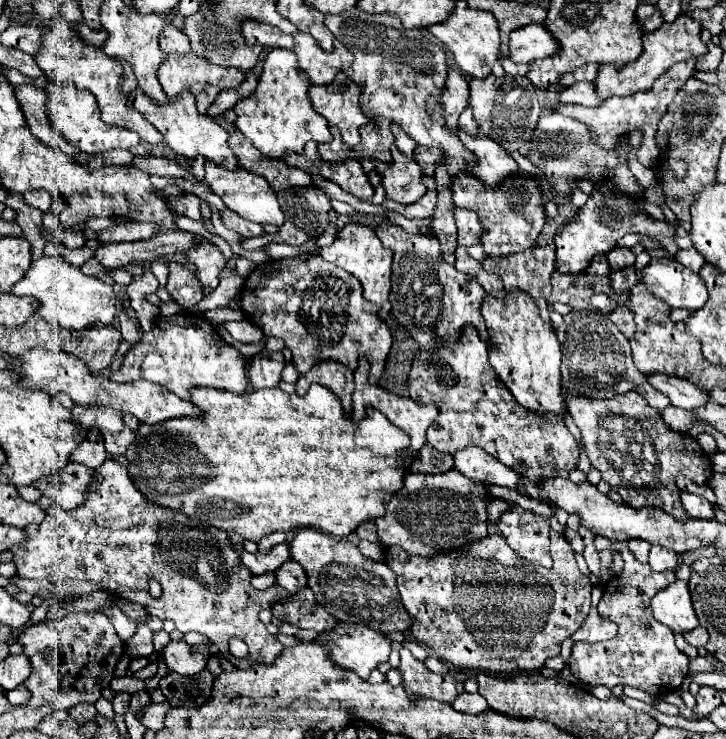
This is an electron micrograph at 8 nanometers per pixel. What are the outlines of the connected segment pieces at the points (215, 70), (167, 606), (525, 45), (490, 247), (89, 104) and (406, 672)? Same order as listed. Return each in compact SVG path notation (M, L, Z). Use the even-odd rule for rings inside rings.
M170 54L158 70L158 80L168 98L176 100L176 96L192 84L212 84L220 90L238 88L244 82L244 74L236 68L216 66L196 54Z
M108 458L100 468L94 470L92 484L88 486L88 496L84 504L80 504L80 508L64 512L56 504L50 506L46 510L44 522L38 526L28 526L26 540L20 546L12 546L10 552L14 554L14 564L20 578L46 578L52 582L92 580L100 584L108 594L118 594L120 598L142 604L148 614L160 620L172 620L180 632L200 632L208 636L220 648L222 656L226 656L226 660L230 660L232 664L236 664L236 660L230 656L228 650L230 638L240 638L252 644L250 654L246 656L248 662L268 660L264 664L272 664L284 650L284 646L266 632L266 626L260 624L258 612L274 604L278 598L290 594L280 586L254 590L250 586L252 574L240 564L240 554L232 548L232 540L226 532L208 526L190 526L190 520L180 512L148 504L128 478L126 468L120 466L116 460ZM148 576L160 580L164 588L160 598L152 598L148 594Z
M528 24L512 32L508 42L508 58L512 62L530 62L534 58L552 56L558 50L556 40L544 30L544 24Z
M522 170L520 174L504 180L494 188L484 186L470 172L462 172L458 174L452 186L452 200L456 206L474 210L484 220L484 226L488 228L488 232L480 236L480 242L488 256L506 256L506 254L516 254L530 248L536 242L542 226L546 224L540 184Z
M50 82L48 84L48 98L50 98L48 110L50 110L52 126L82 154L96 156L100 152L114 150L114 148L130 150L130 148L134 148L140 142L136 132L104 124L102 118L100 118L100 112L98 112L96 98L88 90L80 90L74 84L56 84L56 82Z
M406 648L400 650L400 666L398 670L402 672L404 678L404 686L408 688L408 694L418 694L418 696L426 696L426 698L436 698L442 702L452 704L458 696L456 692L456 680L452 676L440 676L434 674L426 668L426 664L422 664L420 660L416 660Z

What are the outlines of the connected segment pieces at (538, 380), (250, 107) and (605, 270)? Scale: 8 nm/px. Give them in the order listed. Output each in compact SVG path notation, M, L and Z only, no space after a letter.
M510 292L506 298L496 300L492 294L486 294L482 304L482 316L488 328L488 340L496 346L490 350L490 364L500 378L500 382L512 392L516 402L538 416L564 416L568 406L562 398L562 372L560 372L560 342L554 334L554 328L544 322L538 314L538 306L526 292Z
M274 48L264 58L264 70L258 88L252 96L240 100L232 110L238 114L234 126L252 140L252 144L272 160L282 160L288 154L302 154L308 140L330 142L332 134L328 122L320 116L308 98L308 74L298 66L296 54L292 50Z
M596 256L588 268L590 274L596 274L596 276L608 276L610 274L610 264L608 264L608 258L606 256Z

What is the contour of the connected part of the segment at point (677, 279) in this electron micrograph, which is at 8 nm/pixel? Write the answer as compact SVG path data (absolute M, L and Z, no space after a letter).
M676 258L672 260L652 260L642 270L642 282L670 308L698 310L706 304L708 292L704 280L682 266Z

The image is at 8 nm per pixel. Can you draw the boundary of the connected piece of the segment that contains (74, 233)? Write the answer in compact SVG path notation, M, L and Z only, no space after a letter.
M68 230L66 232L66 248L74 250L74 248L82 248L84 246L84 236L78 230Z

